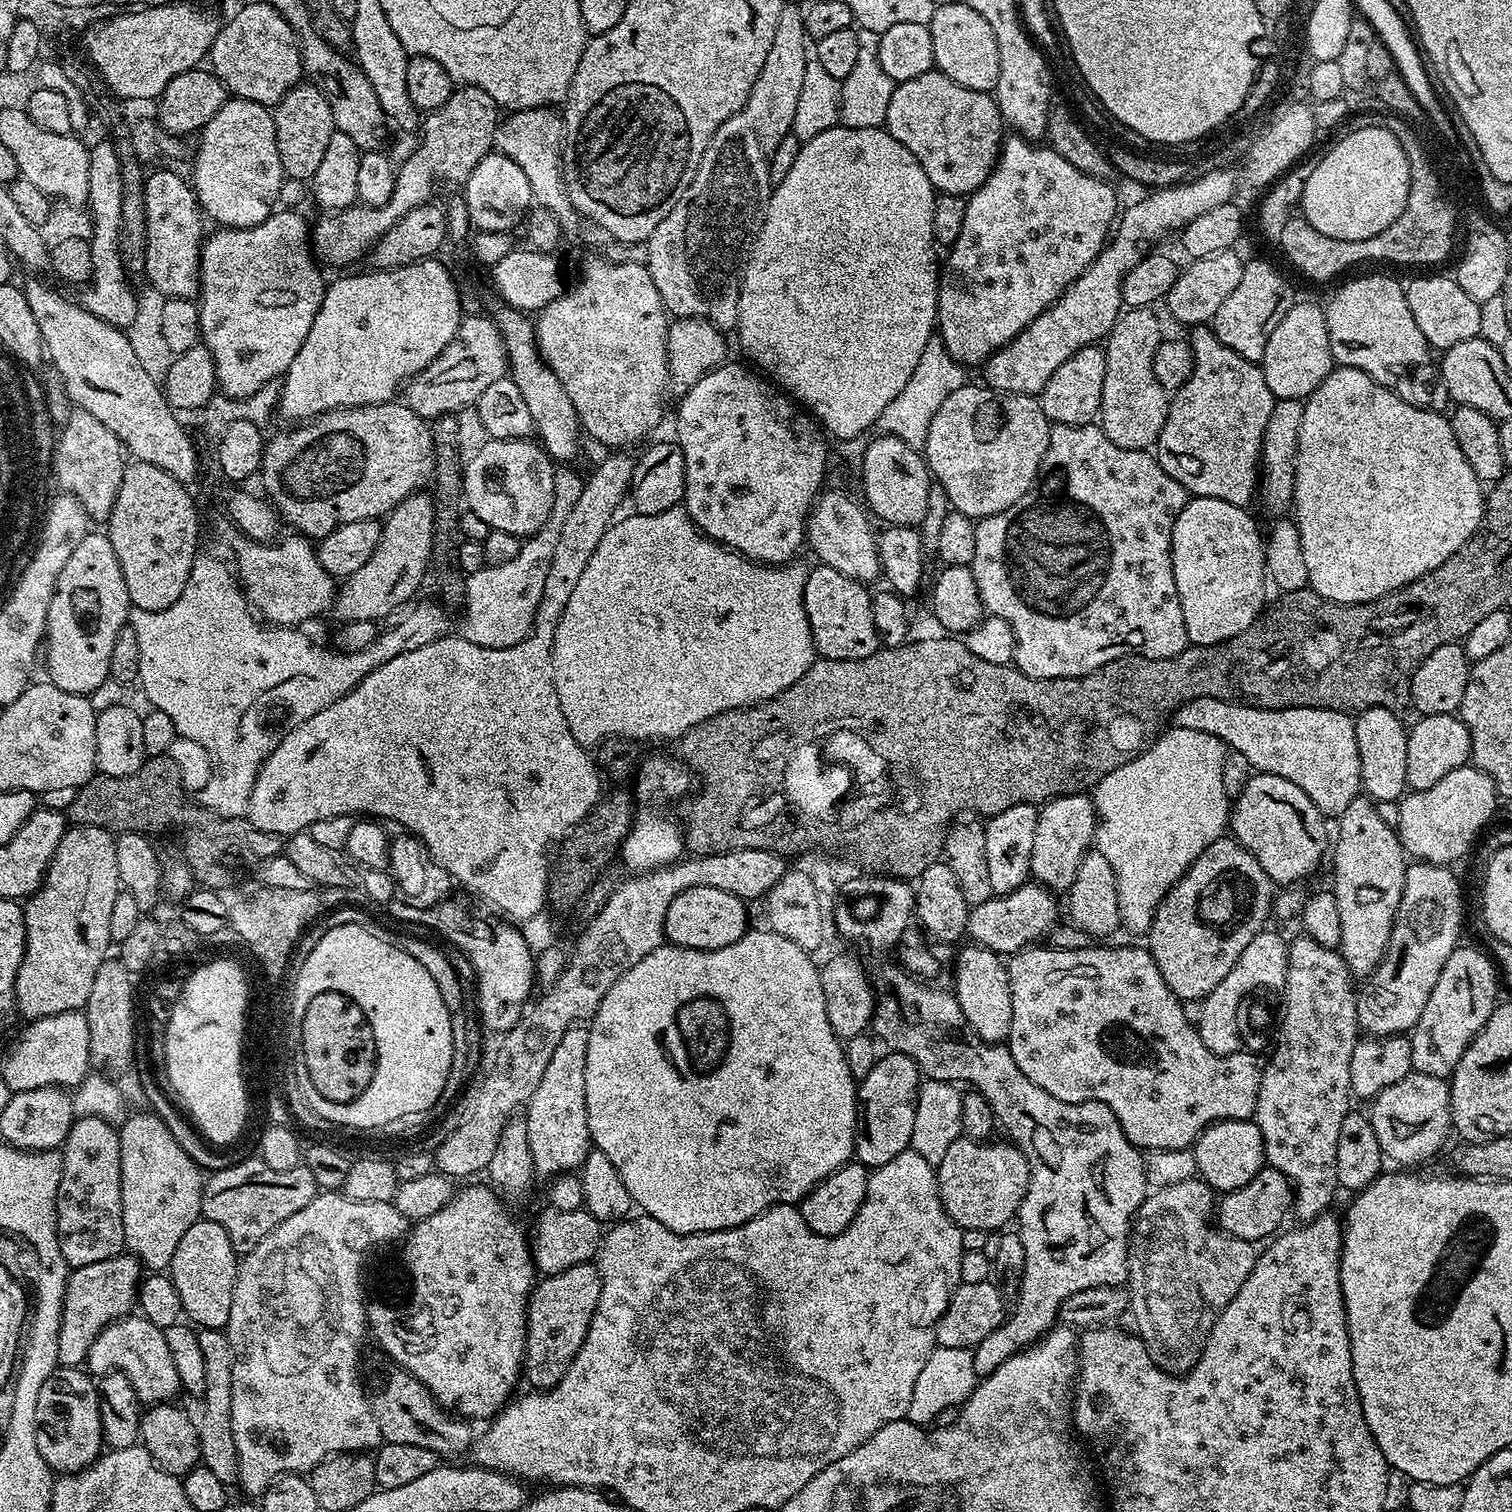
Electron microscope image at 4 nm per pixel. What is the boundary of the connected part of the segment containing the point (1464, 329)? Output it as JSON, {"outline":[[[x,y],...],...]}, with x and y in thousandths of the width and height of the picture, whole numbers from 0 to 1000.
{"outline":[[[960,182],[939,183],[930,188],[930,195],[933,208],[935,208],[935,213],[938,213],[938,218],[944,225],[945,228],[950,231],[957,231],[964,229],[964,226],[977,224],[978,208],[979,202]]]}

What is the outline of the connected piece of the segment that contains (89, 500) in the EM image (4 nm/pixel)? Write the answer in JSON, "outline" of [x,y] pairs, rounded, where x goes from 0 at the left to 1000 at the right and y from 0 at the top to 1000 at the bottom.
{"outline":[[[48,271],[46,279],[39,284],[36,291],[34,312],[36,317],[40,320],[44,327],[48,328],[57,337],[59,345],[71,345],[78,329],[78,321],[81,321],[81,313],[86,306],[86,302],[75,284],[70,284],[62,274]]]}

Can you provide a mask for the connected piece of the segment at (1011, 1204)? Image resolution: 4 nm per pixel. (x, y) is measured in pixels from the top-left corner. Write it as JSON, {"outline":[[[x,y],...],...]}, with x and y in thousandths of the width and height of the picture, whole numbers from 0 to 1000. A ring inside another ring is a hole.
{"outline":[[[636,750],[632,755],[626,759],[622,770],[618,771],[620,790],[626,803],[636,813],[639,812],[649,812],[656,810],[667,810],[673,806],[676,795],[680,789],[681,782],[681,771],[676,761],[669,755],[656,757],[650,754],[642,754]]]}

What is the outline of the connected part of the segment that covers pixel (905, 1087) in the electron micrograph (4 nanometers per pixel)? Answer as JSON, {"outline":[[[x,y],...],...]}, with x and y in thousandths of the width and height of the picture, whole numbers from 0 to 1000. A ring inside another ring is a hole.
{"outline":[[[588,695],[587,698],[583,698],[579,702],[578,708],[573,710],[571,714],[568,715],[566,723],[566,759],[565,765],[568,769],[575,774],[586,771],[594,763],[601,761],[603,751],[604,748],[604,738],[606,729],[608,728],[608,721],[610,716],[608,706],[599,697]]]}

